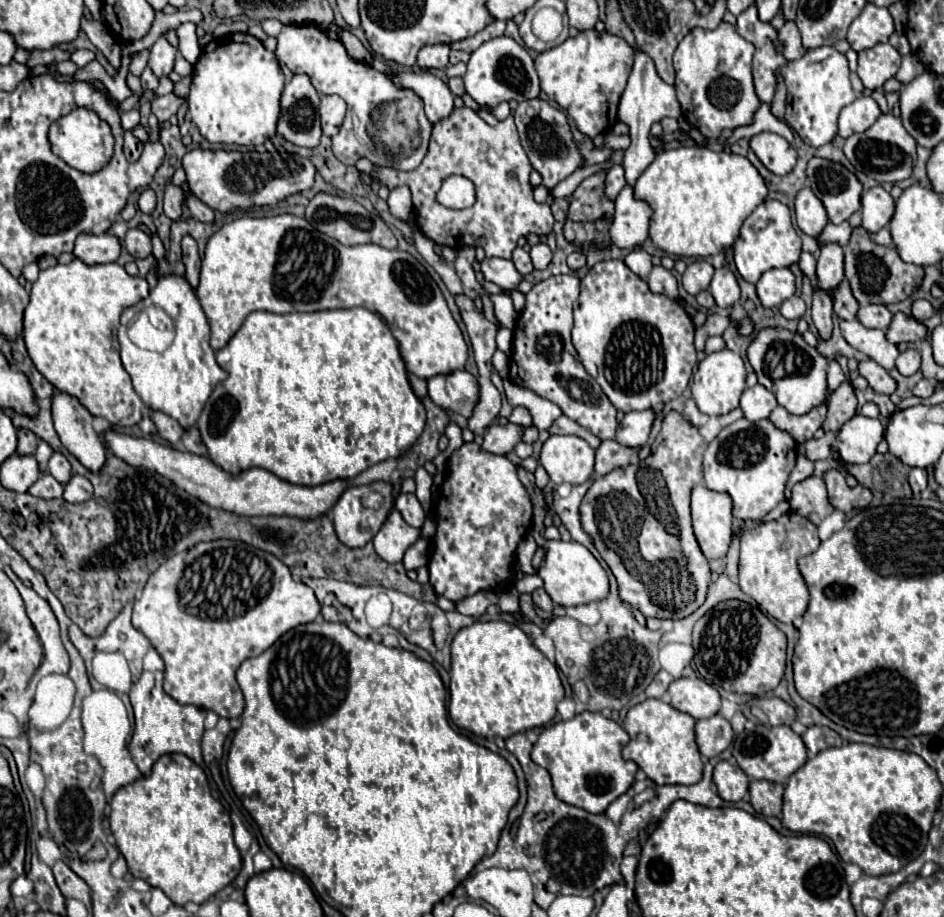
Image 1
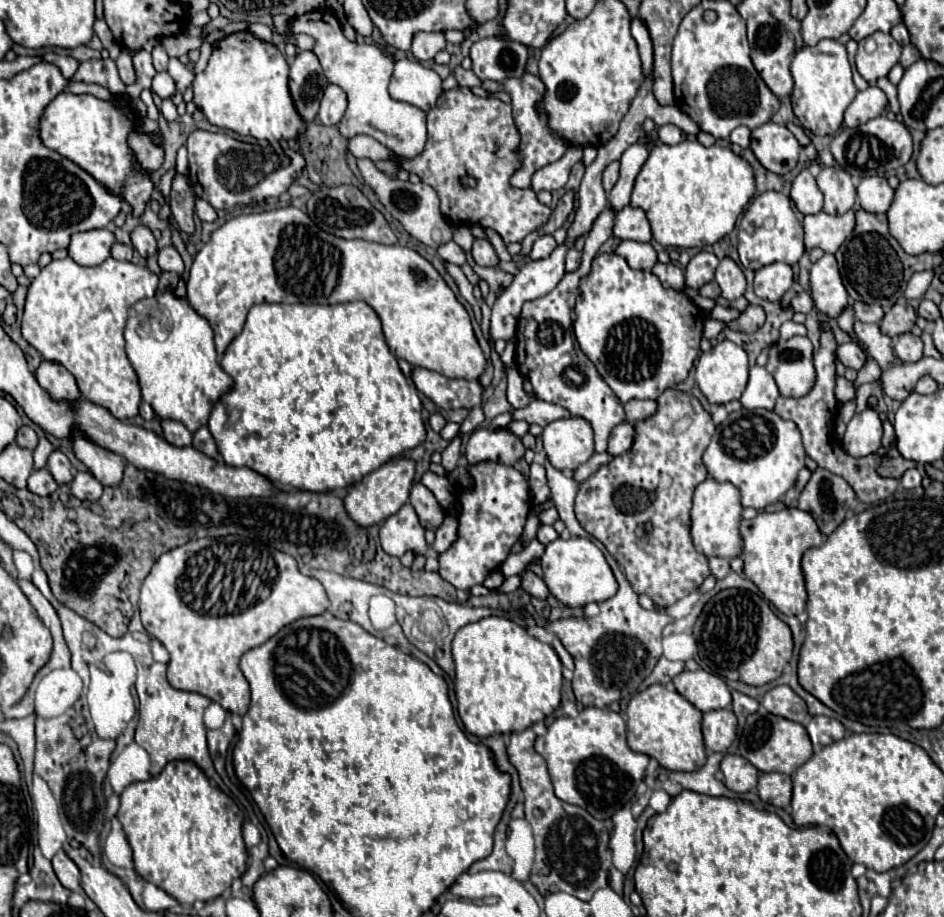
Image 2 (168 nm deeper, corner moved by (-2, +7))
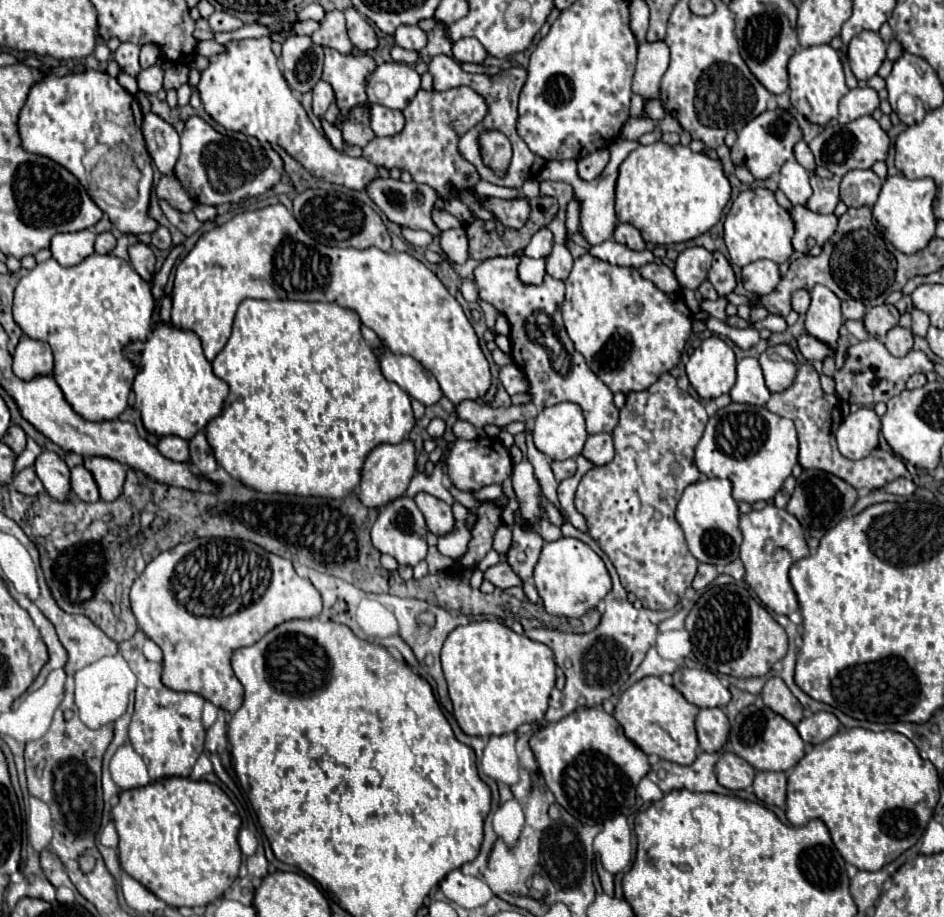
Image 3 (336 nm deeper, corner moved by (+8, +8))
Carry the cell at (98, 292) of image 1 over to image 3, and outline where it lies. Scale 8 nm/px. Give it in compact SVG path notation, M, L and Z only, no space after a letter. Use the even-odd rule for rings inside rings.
M98 253L86 257L74 267L62 267L56 259L38 263L18 281L14 295L14 321L28 337L50 343L54 353L54 379L68 405L72 405L72 409L88 421L116 419L128 407L136 365L124 357L124 345L132 341L146 341L152 323L152 309L154 299L150 285L132 269L132 265L116 255Z

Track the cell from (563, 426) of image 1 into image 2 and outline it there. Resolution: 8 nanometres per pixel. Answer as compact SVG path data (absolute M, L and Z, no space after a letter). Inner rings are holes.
M532 400L526 408L514 410L512 412L514 420L526 420L528 424L540 424L546 426L554 420L562 420L562 418L570 418L568 410L562 410L562 406L554 406L550 402L542 402L542 400Z

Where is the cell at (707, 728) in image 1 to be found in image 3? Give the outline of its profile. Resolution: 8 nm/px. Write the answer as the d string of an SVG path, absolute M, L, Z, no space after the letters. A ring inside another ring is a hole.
M700 709L696 717L696 731L698 731L698 743L702 751L716 753L722 749L722 745L728 739L730 723L722 709Z

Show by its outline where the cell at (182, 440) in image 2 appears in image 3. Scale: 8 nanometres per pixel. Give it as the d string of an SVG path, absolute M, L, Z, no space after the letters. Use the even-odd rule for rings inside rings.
M162 437L158 441L158 451L172 459L172 461L178 461L178 463L188 463L190 461L190 455L188 455L188 441L180 439L180 437Z

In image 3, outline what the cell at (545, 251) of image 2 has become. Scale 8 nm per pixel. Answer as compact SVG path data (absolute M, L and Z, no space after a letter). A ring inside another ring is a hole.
M544 227L532 237L532 241L524 249L524 253L526 253L526 257L534 257L534 259L544 257L546 259L550 255L550 251L552 251L552 243L554 243L552 241L552 233L550 233L548 227Z

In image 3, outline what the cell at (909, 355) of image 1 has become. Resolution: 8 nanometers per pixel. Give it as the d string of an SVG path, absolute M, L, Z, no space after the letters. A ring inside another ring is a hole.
M892 327L884 339L884 345L886 349L896 355L896 357L902 357L906 355L910 349L912 349L912 331L910 329L904 329L904 327Z

